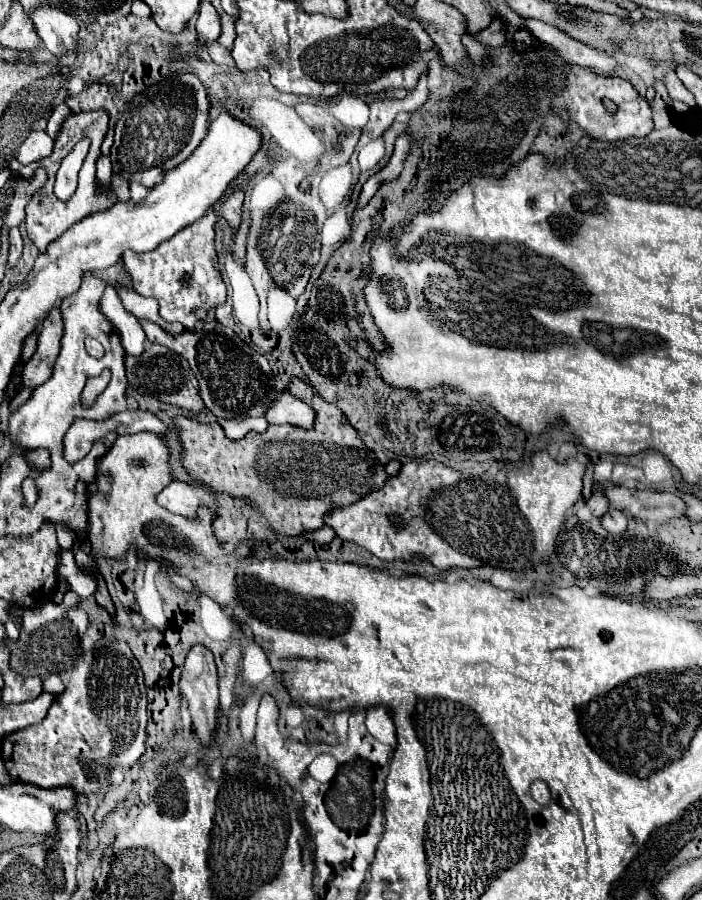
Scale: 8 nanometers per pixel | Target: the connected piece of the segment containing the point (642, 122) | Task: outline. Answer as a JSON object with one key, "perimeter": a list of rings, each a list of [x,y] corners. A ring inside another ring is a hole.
{"perimeter":[[[565,65],[565,87],[557,93],[551,103],[555,113],[565,123],[575,123],[591,139],[615,141],[625,137],[645,137],[653,131],[653,117],[649,103],[633,89],[633,85],[621,77],[603,77],[587,67]]]}

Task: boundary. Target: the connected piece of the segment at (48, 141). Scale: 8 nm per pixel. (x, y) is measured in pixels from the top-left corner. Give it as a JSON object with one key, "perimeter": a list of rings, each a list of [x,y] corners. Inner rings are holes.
{"perimeter":[[[31,131],[29,137],[19,145],[17,159],[21,163],[41,161],[51,153],[51,149],[53,149],[53,139],[47,135],[47,131]]]}

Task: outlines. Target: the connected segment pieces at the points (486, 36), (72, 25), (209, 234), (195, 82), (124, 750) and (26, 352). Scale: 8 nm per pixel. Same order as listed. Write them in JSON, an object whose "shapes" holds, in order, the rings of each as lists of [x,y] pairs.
{"shapes":[[[[493,21],[487,29],[475,33],[473,37],[483,43],[483,45],[489,45],[489,47],[501,47],[505,43],[505,25],[501,21]]],[[[39,7],[29,13],[35,31],[43,45],[55,55],[61,57],[67,51],[77,49],[77,33],[79,23],[73,15],[57,9],[57,7]]],[[[247,181],[237,185],[227,199],[213,205],[197,223],[181,229],[171,239],[163,241],[149,253],[125,253],[123,261],[131,275],[133,289],[143,297],[153,297],[159,303],[159,313],[165,321],[179,321],[185,329],[193,329],[195,321],[201,321],[211,309],[225,303],[227,287],[219,273],[217,249],[215,249],[215,223],[225,219],[235,233],[241,225],[241,207]]],[[[171,69],[159,85],[137,93],[133,101],[125,103],[125,113],[115,125],[115,143],[111,147],[113,169],[125,179],[139,181],[151,189],[203,141],[209,127],[209,109],[211,103],[201,79],[193,71]]],[[[99,639],[99,643],[95,645],[95,649],[85,649],[83,655],[81,655],[81,661],[71,669],[71,677],[65,685],[65,691],[63,693],[57,693],[55,699],[53,699],[53,705],[49,707],[47,715],[45,715],[45,721],[37,723],[37,725],[31,725],[31,727],[25,727],[25,729],[19,729],[7,737],[3,737],[3,747],[1,747],[1,757],[5,761],[5,767],[9,771],[9,775],[15,779],[15,781],[25,781],[25,783],[33,783],[33,785],[39,785],[39,787],[45,787],[45,789],[51,789],[51,787],[71,787],[75,785],[73,781],[73,771],[77,771],[77,783],[79,783],[79,789],[81,789],[81,783],[89,783],[89,775],[93,777],[93,791],[101,789],[101,783],[103,781],[111,781],[111,773],[113,771],[127,771],[133,763],[137,763],[141,759],[141,755],[145,753],[145,727],[147,727],[147,695],[145,695],[145,683],[143,683],[143,671],[139,667],[139,661],[135,659],[135,655],[131,653],[129,645],[125,641],[117,641],[117,639]]],[[[33,331],[31,335],[25,337],[25,341],[23,341],[23,351],[21,351],[21,359],[27,361],[27,359],[35,353],[35,349],[37,349],[37,331]]]]}

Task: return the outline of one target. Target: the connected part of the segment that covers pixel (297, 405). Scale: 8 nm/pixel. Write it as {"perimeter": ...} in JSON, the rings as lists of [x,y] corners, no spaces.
{"perimeter":[[[283,391],[281,397],[277,401],[273,401],[273,405],[269,405],[269,411],[265,413],[265,419],[269,423],[277,423],[277,425],[287,423],[287,425],[297,425],[297,427],[309,429],[309,427],[313,427],[315,413],[301,399]]]}

